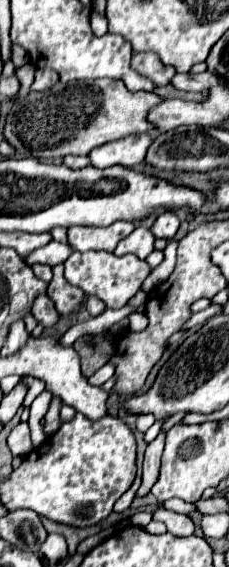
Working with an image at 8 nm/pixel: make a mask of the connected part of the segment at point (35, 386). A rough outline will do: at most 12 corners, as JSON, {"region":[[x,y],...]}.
{"region":[[23,377],[29,381],[29,393],[25,396],[23,407],[30,406],[45,389],[43,381],[33,377]]}

